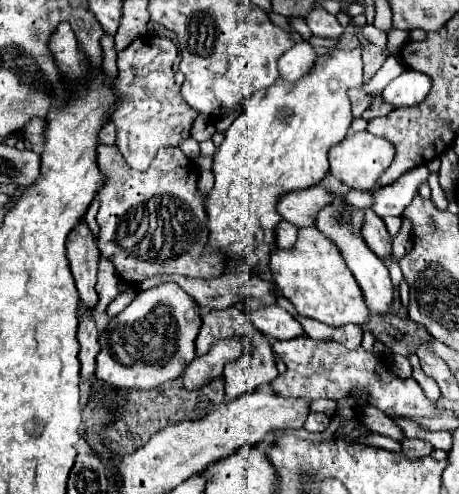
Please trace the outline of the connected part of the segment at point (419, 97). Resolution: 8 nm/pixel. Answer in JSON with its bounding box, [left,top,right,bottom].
[382,70,430,108]

